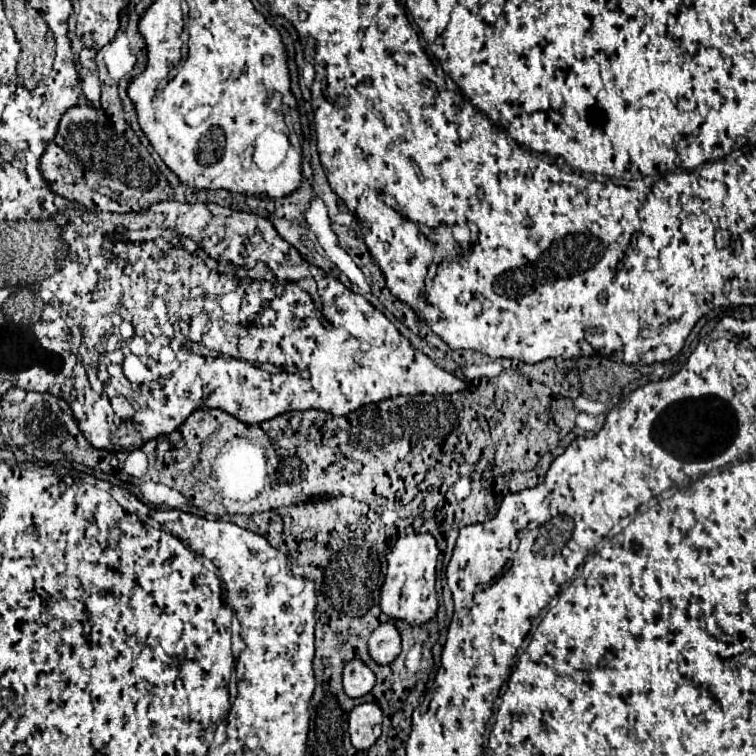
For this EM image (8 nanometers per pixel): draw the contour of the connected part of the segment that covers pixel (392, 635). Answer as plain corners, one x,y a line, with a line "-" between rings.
381,623
369,637
369,655
379,665
389,665
401,653
401,633
395,623

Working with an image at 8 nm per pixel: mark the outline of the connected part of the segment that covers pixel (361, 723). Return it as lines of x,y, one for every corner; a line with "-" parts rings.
361,703
349,715
349,735
355,749
369,749
381,735
383,711
377,703

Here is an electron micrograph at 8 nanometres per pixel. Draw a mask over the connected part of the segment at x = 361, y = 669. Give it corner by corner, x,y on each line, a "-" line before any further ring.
351,659
343,671
343,687
349,697
363,697
375,685
375,673
361,661

